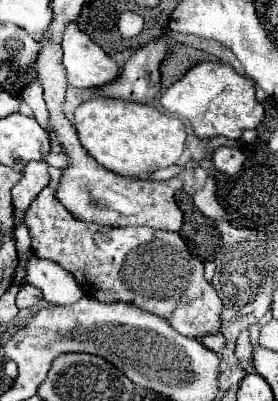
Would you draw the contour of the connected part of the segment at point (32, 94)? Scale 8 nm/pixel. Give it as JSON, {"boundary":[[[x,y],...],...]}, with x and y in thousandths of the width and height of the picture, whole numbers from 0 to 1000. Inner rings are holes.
{"boundary":[[[112,204],[112,209],[90,214],[90,224],[83,224],[76,239],[90,244],[90,254],[97,254],[97,259],[112,264],[112,274],[126,279],[126,299],[133,299],[147,314],[176,319],[176,279],[169,279],[162,249],[155,249],[155,219],[147,219],[133,204]]]}

